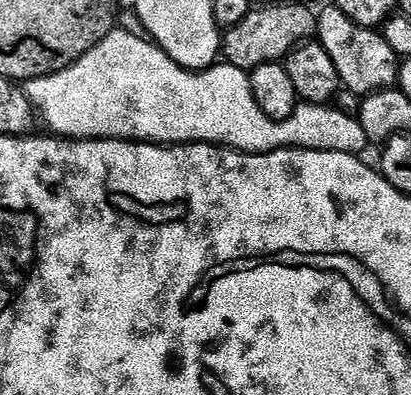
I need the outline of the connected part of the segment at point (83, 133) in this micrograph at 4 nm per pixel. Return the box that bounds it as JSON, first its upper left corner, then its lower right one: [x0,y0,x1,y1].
[24,30,368,156]

